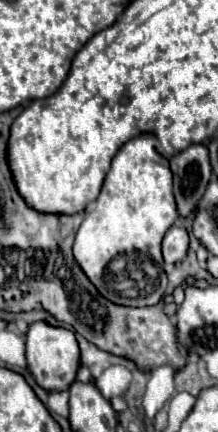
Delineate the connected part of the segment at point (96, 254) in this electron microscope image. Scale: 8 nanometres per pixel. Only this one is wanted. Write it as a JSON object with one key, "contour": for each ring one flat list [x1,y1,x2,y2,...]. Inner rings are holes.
{"contour":[[140,135,120,147,102,191,86,213,72,247,76,263,102,297,124,307,148,307,162,301,168,279,161,252,164,233,178,219,168,159,154,149,152,135]]}

